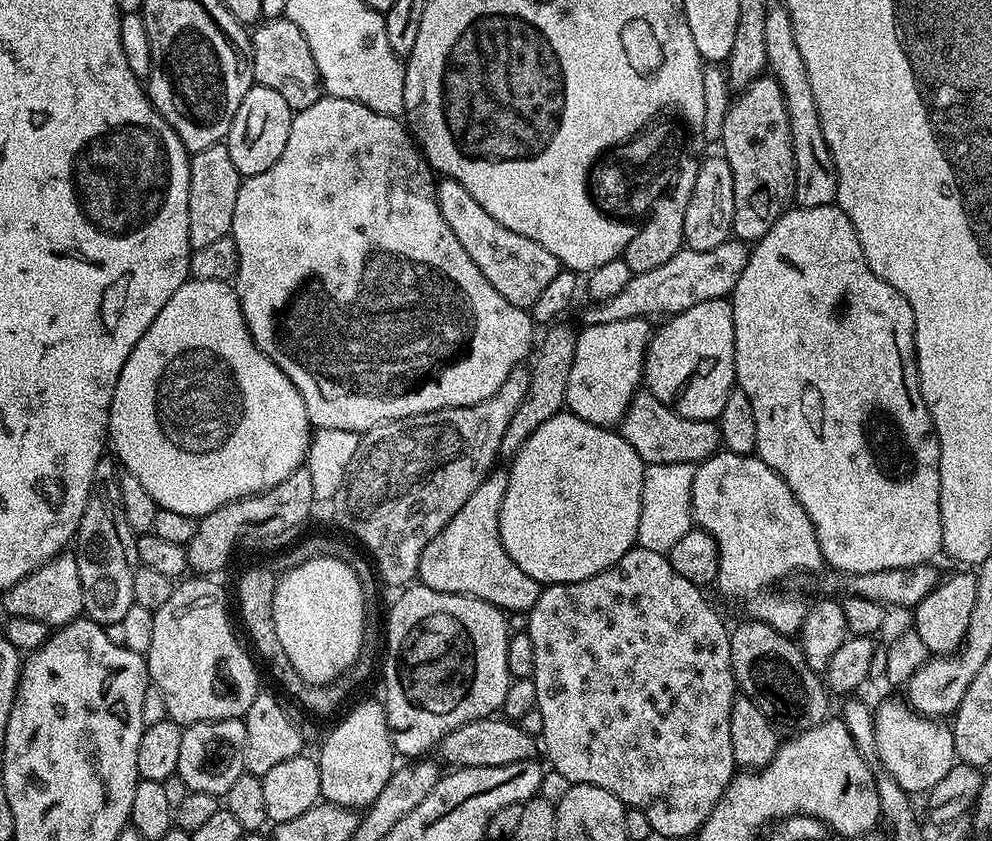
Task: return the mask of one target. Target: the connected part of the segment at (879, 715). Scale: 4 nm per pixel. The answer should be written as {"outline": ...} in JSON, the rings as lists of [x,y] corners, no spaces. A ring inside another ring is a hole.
{"outline":[[[903,699],[886,701],[880,709],[878,707],[875,709],[874,715],[876,717],[874,742],[876,743],[876,759],[879,767],[888,772],[890,778],[894,778],[894,782],[898,782],[898,786],[902,786],[902,790],[906,790],[909,794],[931,792],[932,788],[938,786],[938,782],[942,782],[942,778],[946,778],[947,772],[958,763],[954,734],[943,719],[921,716],[919,712],[908,707]]]}

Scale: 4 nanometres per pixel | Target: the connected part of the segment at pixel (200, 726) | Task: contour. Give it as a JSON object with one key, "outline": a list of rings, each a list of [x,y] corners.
{"outline":[[[243,719],[203,720],[189,724],[182,734],[182,747],[178,753],[176,775],[186,782],[189,792],[214,794],[217,798],[227,797],[230,786],[246,771],[244,747],[246,746],[246,726]]]}

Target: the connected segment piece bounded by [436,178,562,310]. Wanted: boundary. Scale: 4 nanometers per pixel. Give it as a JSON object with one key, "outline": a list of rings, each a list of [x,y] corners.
{"outline":[[[447,178],[441,179],[436,186],[436,201],[442,210],[442,218],[446,218],[446,226],[454,230],[458,242],[462,242],[466,254],[474,258],[474,266],[486,274],[486,282],[506,298],[514,306],[531,310],[534,302],[542,295],[542,290],[554,274],[562,271],[562,265],[546,246],[538,246],[534,238],[526,238],[526,234],[514,234],[506,226],[502,226],[474,198],[470,198],[470,190],[466,190],[458,181]]]}

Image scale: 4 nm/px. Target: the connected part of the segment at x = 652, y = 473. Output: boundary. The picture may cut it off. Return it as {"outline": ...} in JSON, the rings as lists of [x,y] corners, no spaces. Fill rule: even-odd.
{"outline":[[[650,464],[644,470],[642,486],[642,518],[636,535],[639,547],[665,554],[694,527],[692,518],[692,487],[694,468],[691,464]]]}

